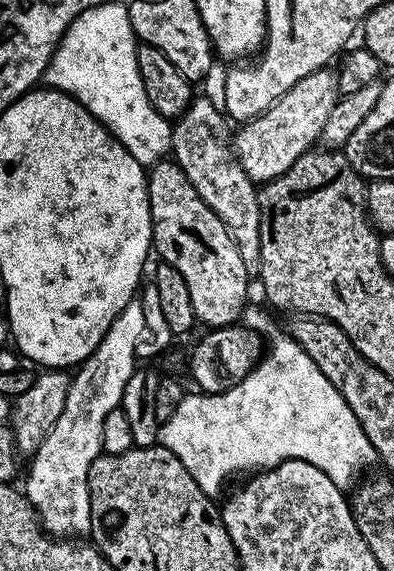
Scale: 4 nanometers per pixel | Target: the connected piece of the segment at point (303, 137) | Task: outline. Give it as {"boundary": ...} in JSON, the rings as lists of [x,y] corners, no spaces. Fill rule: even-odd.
{"boundary":[[[324,68],[309,72],[305,80],[293,84],[264,114],[238,127],[239,135],[233,138],[233,153],[241,168],[256,184],[271,182],[281,176],[294,162],[322,139],[325,119],[333,112],[333,104],[341,96],[336,75]]]}

